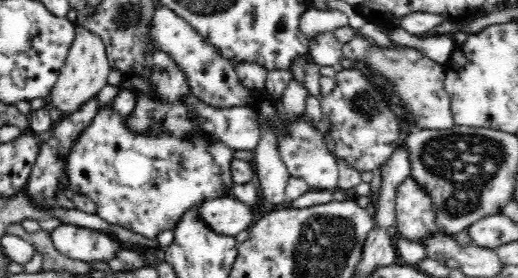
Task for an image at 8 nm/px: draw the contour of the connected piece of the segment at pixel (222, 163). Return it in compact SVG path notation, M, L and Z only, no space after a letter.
M108 104L97 111L91 125L74 143L67 160L69 189L92 199L97 206L97 215L107 223L156 241L161 232L172 231L176 227L186 210L200 204L202 200L226 196L224 188L234 185L230 177L233 150L215 138L215 135L209 140L211 141L205 145L198 145L190 139L174 139L164 131L159 137L154 133L132 133L126 127L124 117L116 115L116 111Z

